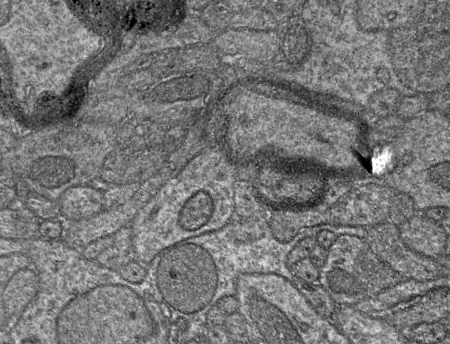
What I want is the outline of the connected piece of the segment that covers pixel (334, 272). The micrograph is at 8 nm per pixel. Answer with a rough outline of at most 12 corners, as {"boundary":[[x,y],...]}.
{"boundary":[[339,235],[318,283],[354,305],[405,278],[364,239]]}

